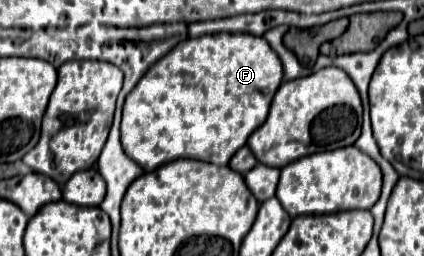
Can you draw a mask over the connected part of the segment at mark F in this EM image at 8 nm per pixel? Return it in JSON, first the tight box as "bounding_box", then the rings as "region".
{"bounding_box":[120,33,282,171],"region":[[[214,33],[196,39],[188,37],[186,41],[180,41],[176,49],[156,61],[156,65],[152,65],[152,69],[144,73],[138,85],[128,93],[120,125],[124,151],[144,171],[154,171],[156,167],[180,157],[228,165],[230,157],[246,145],[246,139],[252,135],[252,131],[266,121],[270,101],[280,83],[282,63],[264,37],[242,33]]]}

